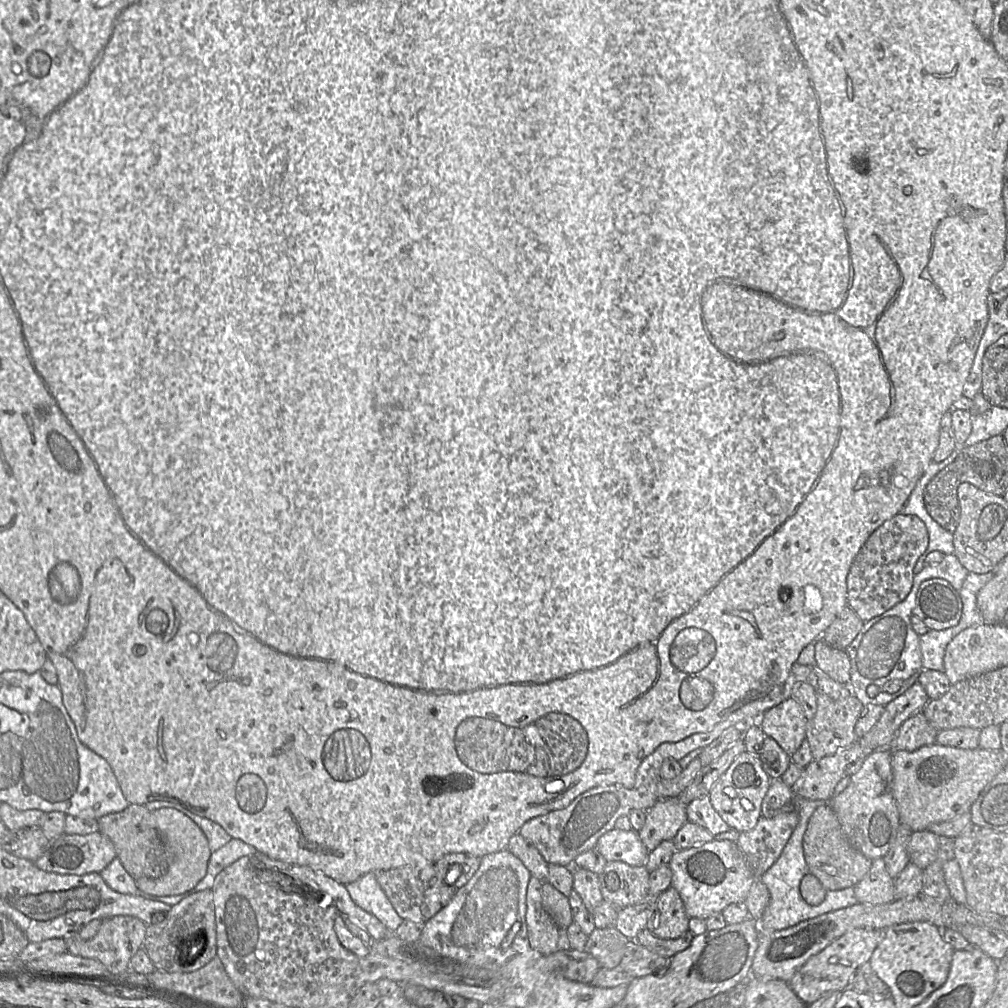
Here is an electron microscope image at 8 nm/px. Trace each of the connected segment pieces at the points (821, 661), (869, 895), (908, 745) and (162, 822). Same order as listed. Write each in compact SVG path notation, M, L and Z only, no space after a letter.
M822 639L815 644L815 668L831 679L850 686L851 664L845 650L833 648Z
M884 858L872 860L866 875L855 885L858 903L881 905L896 899L894 879L886 869Z
M923 712L908 718L900 727L889 749L892 751L915 751L936 743L938 730L930 725Z
M159 808L152 811L156 827L169 853L167 872L157 879L140 878L137 887L153 896L177 896L192 890L205 877L211 855L208 841L201 828L187 815L175 808Z

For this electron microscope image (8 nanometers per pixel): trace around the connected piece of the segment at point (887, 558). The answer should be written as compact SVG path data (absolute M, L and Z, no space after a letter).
M899 513L870 535L847 575L847 605L863 622L885 613L908 596L913 586L914 567L928 543L927 528L915 515Z

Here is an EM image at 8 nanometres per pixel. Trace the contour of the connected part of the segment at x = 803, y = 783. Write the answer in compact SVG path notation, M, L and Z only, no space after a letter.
M855 742L833 755L813 759L791 789L799 798L829 802L837 783L855 774L872 752Z

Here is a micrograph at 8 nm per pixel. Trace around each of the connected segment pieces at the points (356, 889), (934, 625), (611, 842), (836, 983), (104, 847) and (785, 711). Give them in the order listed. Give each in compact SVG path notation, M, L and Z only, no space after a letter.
M368 872L345 887L354 903L375 916L389 932L404 921L395 911L385 892L377 881L376 872Z
M944 579L926 580L919 587L913 615L931 630L954 627L962 615L960 594Z
M612 830L603 834L595 849L608 861L620 861L632 866L645 866L649 850L634 830Z
M857 928L848 931L817 955L811 957L788 982L794 993L810 1005L831 992L842 992L849 987L855 970L869 962L874 950L883 938L882 930Z
M99 831L86 835L63 833L49 841L46 851L34 862L43 871L58 874L84 875L100 873L116 857L112 841Z
M789 697L766 711L758 725L767 737L775 740L788 755L792 755L806 738L807 723L800 704Z

